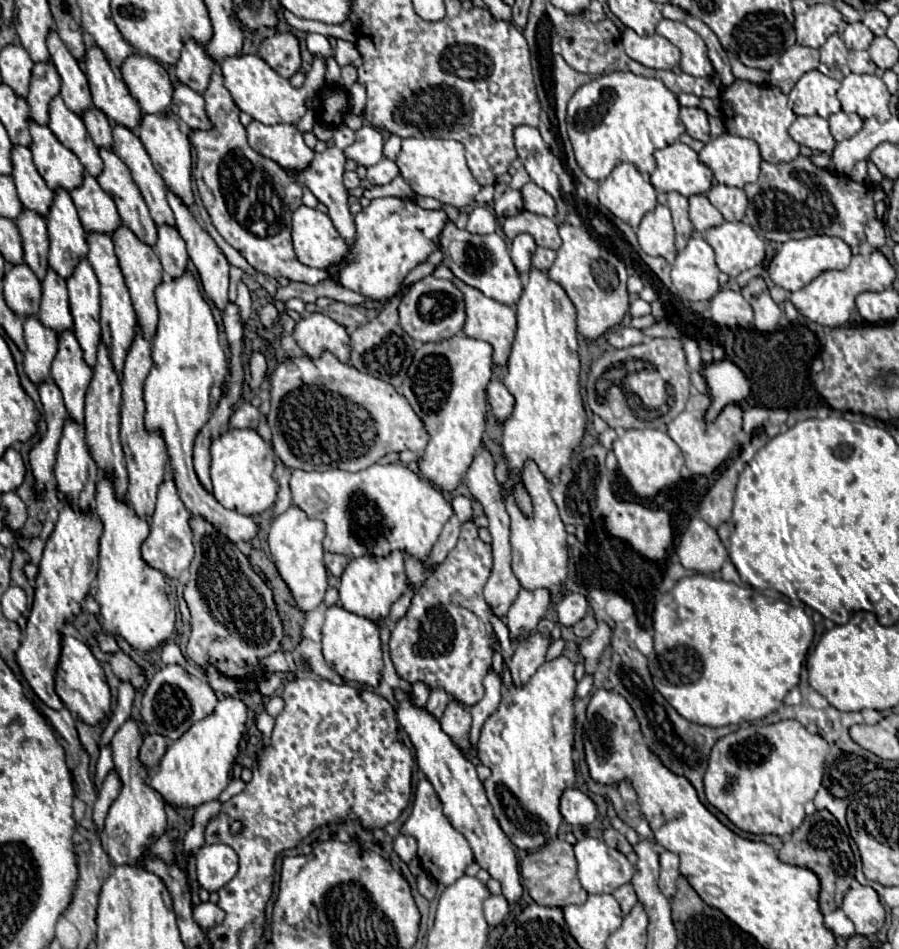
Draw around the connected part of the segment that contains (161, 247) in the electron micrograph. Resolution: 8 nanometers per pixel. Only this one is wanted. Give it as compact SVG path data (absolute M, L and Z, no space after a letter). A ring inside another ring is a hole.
M159 226L157 228L157 244L155 244L155 254L159 256L159 262L163 264L163 270L169 278L179 278L187 270L187 250L181 234L175 228L169 226Z

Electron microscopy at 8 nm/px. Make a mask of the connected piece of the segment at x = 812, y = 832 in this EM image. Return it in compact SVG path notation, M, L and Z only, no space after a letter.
M817 810L813 816L807 816L803 824L791 834L791 838L785 840L783 848L779 850L779 858L793 866L805 866L817 874L821 882L819 908L823 914L829 914L841 906L843 896L855 878L855 858L849 848L847 836L839 828L835 816L831 816L831 812L827 810Z

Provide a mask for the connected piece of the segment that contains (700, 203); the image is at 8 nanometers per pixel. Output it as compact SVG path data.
M703 194L689 196L689 216L691 216L695 230L699 232L705 232L707 228L713 228L715 224L725 222L723 216L719 216L719 210Z

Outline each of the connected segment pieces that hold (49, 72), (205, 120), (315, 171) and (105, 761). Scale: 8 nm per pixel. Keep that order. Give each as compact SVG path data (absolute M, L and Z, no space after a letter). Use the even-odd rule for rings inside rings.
M51 62L35 64L31 74L31 88L27 96L27 104L31 108L31 118L47 126L49 124L49 102L59 94L61 78Z
M177 82L173 92L173 102L177 116L183 122L187 122L193 130L211 130L211 120L205 112L205 100L199 92Z
M341 124L339 128L335 128L333 132L333 142L329 144L329 148L325 152L315 152L311 164L305 168L305 170L299 170L299 172L289 172L295 182L299 182L301 186L309 188L319 202L323 202L327 208L329 208L329 218L333 220L335 224L335 230L341 234L341 238L345 240L345 244L349 248L353 248L355 244L355 238L357 238L357 232L355 232L355 222L353 222L353 216L349 212L349 204L347 204L347 190L343 188L343 172L345 172L345 154L343 150L355 140L355 132L351 128L347 128L345 124Z
M107 744L103 750L101 750L101 756L99 756L99 762L97 762L97 774L95 774L95 784L97 788L101 788L101 782L103 778L107 776L109 770L113 770L113 752L111 752L111 744Z

